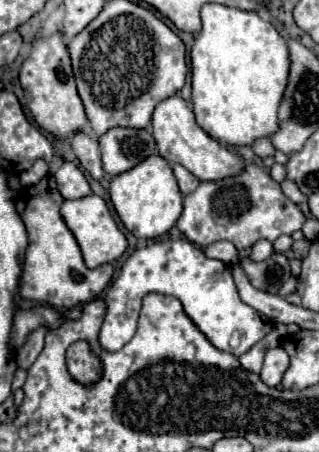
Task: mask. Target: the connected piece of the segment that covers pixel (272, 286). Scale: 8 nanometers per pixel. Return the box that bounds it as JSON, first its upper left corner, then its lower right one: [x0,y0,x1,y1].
[240,253,290,293]

